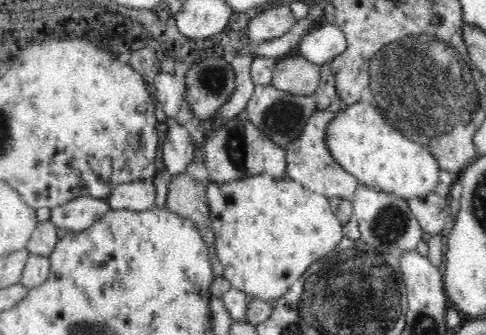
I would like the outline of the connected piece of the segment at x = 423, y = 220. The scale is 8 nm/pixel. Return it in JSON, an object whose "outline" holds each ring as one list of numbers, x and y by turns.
{"outline":[[432,192,407,201,423,232,434,236,447,231,450,222,448,198,442,198]]}

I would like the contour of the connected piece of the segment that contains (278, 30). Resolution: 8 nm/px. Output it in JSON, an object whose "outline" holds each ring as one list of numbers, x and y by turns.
{"outline":[[288,6,265,7,249,21,246,35,252,42,267,43,272,38,284,36,296,24,296,18]]}

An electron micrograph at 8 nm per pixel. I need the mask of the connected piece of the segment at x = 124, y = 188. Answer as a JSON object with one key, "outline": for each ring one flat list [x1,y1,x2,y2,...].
{"outline":[[150,178,144,181,120,183,109,192,106,199,112,210,142,212,154,208,156,188]]}

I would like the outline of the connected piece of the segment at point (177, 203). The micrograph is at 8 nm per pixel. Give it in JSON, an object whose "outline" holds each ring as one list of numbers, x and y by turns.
{"outline":[[184,174,172,176,164,207,169,212,192,220,205,244,212,246,215,237,209,218,207,200,205,200,206,187,207,182,193,180]]}

